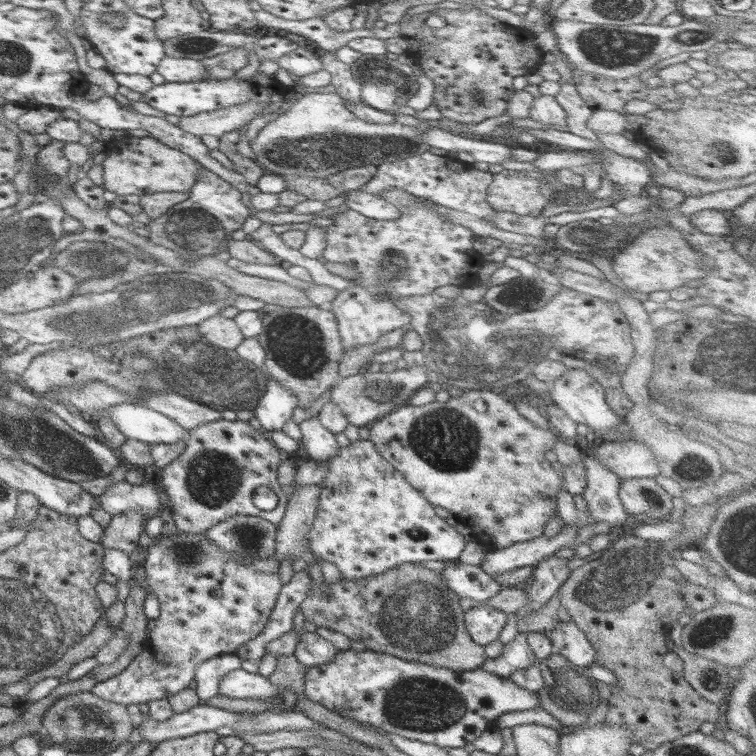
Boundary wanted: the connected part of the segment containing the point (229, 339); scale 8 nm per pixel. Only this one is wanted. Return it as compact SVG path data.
M218 314L203 320L195 328L207 342L219 349L234 350L243 340L235 322Z

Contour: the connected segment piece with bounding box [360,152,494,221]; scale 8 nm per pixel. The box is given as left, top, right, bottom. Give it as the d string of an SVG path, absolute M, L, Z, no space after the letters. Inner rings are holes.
M425 152L418 156L386 162L376 166L376 173L360 189L371 195L377 195L389 188L399 188L411 194L417 200L427 200L432 204L463 212L477 219L489 221L494 211L486 204L487 186L491 184L492 174L477 170L472 164L462 163L455 158Z

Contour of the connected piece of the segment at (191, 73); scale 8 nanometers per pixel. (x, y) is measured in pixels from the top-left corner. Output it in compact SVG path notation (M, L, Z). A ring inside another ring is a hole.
M164 58L159 62L156 72L165 79L165 83L189 83L201 80L213 80L206 76L206 69L199 61L191 58Z

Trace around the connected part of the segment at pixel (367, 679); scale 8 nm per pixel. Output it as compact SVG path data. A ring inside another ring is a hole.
M365 649L339 650L332 660L322 666L308 667L304 675L304 697L316 702L339 716L365 722L370 726L393 732L403 738L427 742L441 748L463 748L472 744L487 728L487 724L505 712L527 710L539 706L535 693L517 687L508 679L499 679L481 668L469 671L451 671L441 666L429 666L423 662L395 658Z

